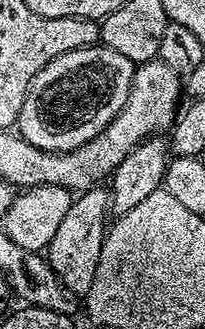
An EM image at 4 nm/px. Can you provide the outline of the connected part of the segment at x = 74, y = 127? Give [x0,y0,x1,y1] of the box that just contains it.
[16,44,135,153]

